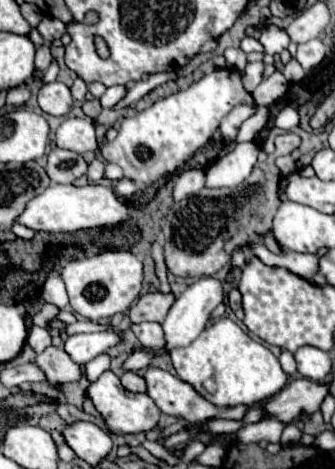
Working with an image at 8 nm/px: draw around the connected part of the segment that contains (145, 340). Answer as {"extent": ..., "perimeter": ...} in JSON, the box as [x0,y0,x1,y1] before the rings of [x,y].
{"extent":[131,322,165,350],"perimeter":[[[139,322],[139,324],[133,324],[131,330],[135,332],[141,346],[145,346],[145,348],[157,350],[157,348],[161,348],[165,344],[161,324],[157,324],[157,322]]]}

